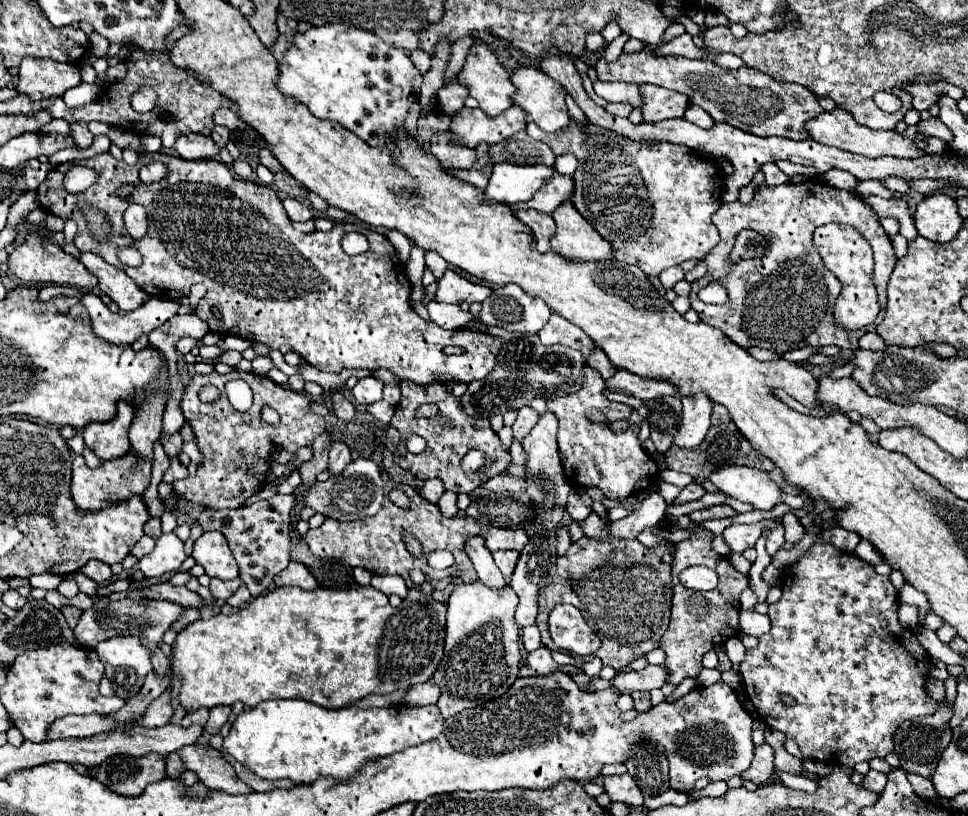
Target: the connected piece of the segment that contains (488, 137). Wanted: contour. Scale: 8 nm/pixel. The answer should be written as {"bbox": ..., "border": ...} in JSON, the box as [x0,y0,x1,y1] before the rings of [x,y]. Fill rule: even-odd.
{"bbox":[451,105,527,147],"border":[[[513,105],[497,117],[489,117],[481,109],[463,107],[451,121],[451,131],[469,147],[477,147],[477,143],[495,145],[517,131],[525,129],[527,113]]]}

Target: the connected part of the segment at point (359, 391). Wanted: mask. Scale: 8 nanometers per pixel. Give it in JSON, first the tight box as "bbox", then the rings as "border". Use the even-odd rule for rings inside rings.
{"bbox":[351,377,383,405],"border":[[[365,377],[365,379],[359,379],[351,391],[353,391],[353,397],[357,399],[357,403],[369,405],[369,403],[375,403],[381,399],[383,383],[375,377]]]}

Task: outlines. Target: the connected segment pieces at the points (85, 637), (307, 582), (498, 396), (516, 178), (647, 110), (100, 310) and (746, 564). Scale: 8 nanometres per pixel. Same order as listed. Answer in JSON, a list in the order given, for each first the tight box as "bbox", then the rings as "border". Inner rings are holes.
[{"bbox":[75,599,187,673],"border":[[[121,599],[121,601],[95,601],[95,605],[87,611],[83,611],[77,627],[75,627],[75,637],[79,641],[81,647],[91,647],[95,649],[95,645],[99,641],[105,641],[109,637],[115,635],[133,635],[139,637],[143,641],[143,647],[147,647],[151,651],[151,663],[155,671],[167,673],[171,665],[169,657],[165,657],[165,653],[161,651],[161,641],[163,641],[163,633],[181,617],[181,613],[187,607],[179,607],[179,603],[167,603],[167,601],[133,601],[133,599]]]},{"bbox":[275,561,317,589],"border":[[[291,561],[277,577],[275,577],[275,585],[283,587],[283,585],[291,585],[291,587],[301,587],[301,589],[315,589],[317,587],[317,579],[313,577],[313,573],[307,571],[305,565]]]},{"bbox":[461,327,587,419],"border":[[[487,327],[487,333],[501,337],[503,345],[493,371],[485,379],[469,383],[469,389],[461,397],[467,415],[489,419],[497,413],[505,413],[509,405],[521,409],[529,405],[533,397],[563,397],[579,391],[583,385],[583,367],[587,367],[587,359],[583,359],[581,351],[563,345],[543,345],[535,333],[507,333],[499,327]]]},{"bbox":[485,163,555,203],"border":[[[499,163],[493,167],[493,175],[485,189],[489,201],[497,203],[521,203],[529,201],[535,191],[551,179],[555,167],[547,167],[543,163],[537,165],[513,165]]]},{"bbox":[641,85,689,123],"border":[[[641,85],[641,89],[643,89],[643,99],[645,99],[641,109],[647,123],[683,117],[689,105],[689,99],[677,91],[669,91],[655,85]]]},{"bbox":[81,293,179,345],"border":[[[83,293],[81,303],[83,303],[83,307],[89,311],[89,315],[91,315],[93,331],[95,331],[99,337],[103,337],[103,339],[107,339],[109,343],[115,343],[115,345],[131,345],[131,343],[137,341],[143,333],[151,333],[151,331],[157,329],[161,323],[165,323],[167,319],[171,319],[171,317],[177,313],[177,309],[179,309],[179,301],[169,301],[169,299],[159,299],[159,297],[149,297],[149,301],[147,301],[143,307],[139,307],[137,311],[125,313],[125,315],[121,315],[121,313],[111,313],[109,307],[107,307],[97,295],[93,295],[93,293]]]},{"bbox":[730,553,752,575],"border":[[[732,553],[730,555],[730,561],[735,569],[745,575],[748,575],[752,563],[746,560],[741,553]]]}]

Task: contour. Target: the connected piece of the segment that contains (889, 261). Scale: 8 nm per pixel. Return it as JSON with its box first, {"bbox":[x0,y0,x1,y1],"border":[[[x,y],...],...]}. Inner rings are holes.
{"bbox":[691,179,897,353],"border":[[[807,179],[803,183],[785,183],[785,185],[777,185],[777,187],[761,187],[759,191],[755,191],[755,199],[749,205],[743,205],[739,201],[735,203],[723,203],[721,209],[713,215],[713,223],[719,229],[719,243],[707,253],[705,263],[707,263],[707,275],[699,281],[695,281],[691,287],[691,307],[699,313],[699,319],[711,327],[721,329],[733,343],[737,343],[743,349],[749,347],[763,347],[763,349],[771,349],[775,353],[785,353],[791,349],[803,349],[807,345],[811,347],[821,347],[821,345],[837,345],[841,349],[849,349],[855,351],[859,349],[859,337],[863,333],[875,332],[877,325],[882,322],[885,317],[885,305],[887,305],[887,297],[885,297],[885,289],[887,289],[887,281],[889,275],[897,263],[895,251],[891,247],[891,241],[885,233],[885,229],[881,227],[881,223],[875,219],[875,211],[871,211],[871,207],[867,207],[867,203],[863,203],[863,199],[855,193],[831,187],[827,181],[823,179]],[[836,222],[845,225],[853,225],[867,239],[873,250],[874,271],[873,281],[877,295],[879,295],[880,312],[875,321],[859,331],[847,331],[845,327],[839,327],[835,323],[833,317],[833,307],[835,301],[841,292],[841,282],[831,273],[827,271],[827,267],[823,265],[821,257],[815,251],[813,245],[813,231],[819,225]],[[741,229],[753,229],[759,235],[767,237],[769,249],[765,251],[763,257],[753,259],[753,261],[739,261],[739,263],[731,263],[729,261],[729,253],[733,249],[735,237]],[[711,281],[721,281],[723,287],[727,289],[729,301],[725,305],[705,305],[699,297],[697,291],[703,289],[707,283]]]}

